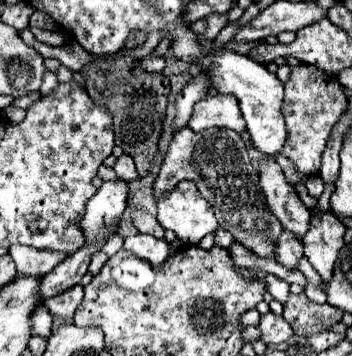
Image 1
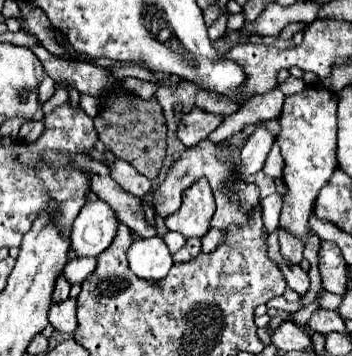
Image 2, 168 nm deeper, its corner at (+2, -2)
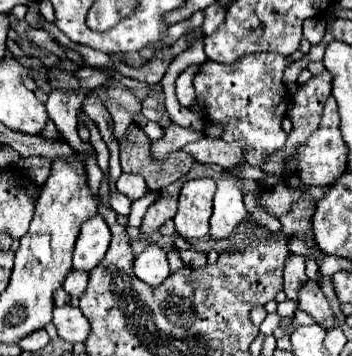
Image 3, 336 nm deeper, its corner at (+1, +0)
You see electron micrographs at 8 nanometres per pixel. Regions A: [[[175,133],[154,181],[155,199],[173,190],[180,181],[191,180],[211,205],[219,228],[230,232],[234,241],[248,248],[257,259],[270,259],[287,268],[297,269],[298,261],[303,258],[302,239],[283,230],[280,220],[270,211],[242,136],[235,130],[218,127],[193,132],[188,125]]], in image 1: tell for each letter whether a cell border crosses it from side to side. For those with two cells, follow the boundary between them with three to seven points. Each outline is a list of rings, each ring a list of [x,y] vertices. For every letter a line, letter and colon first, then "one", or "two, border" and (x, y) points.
A: two, border (283, 230), (276, 239), (275, 254), (277, 260)

